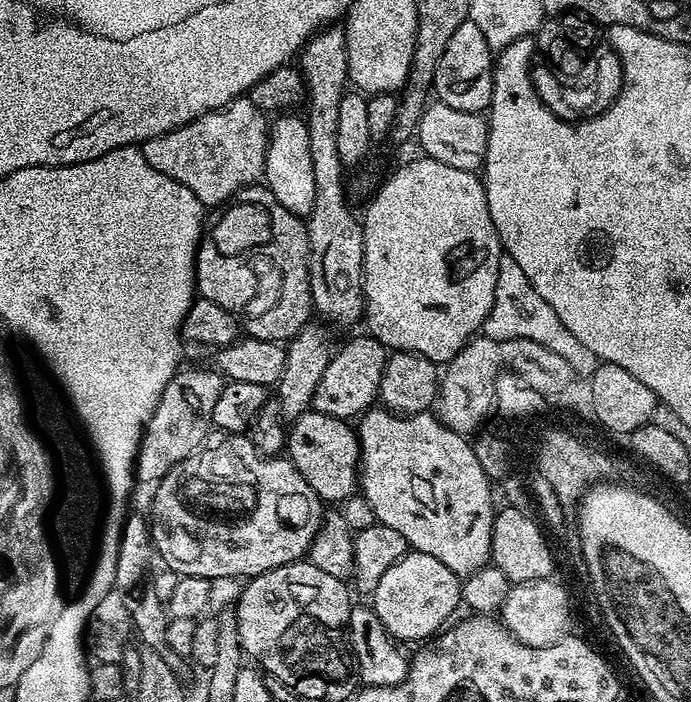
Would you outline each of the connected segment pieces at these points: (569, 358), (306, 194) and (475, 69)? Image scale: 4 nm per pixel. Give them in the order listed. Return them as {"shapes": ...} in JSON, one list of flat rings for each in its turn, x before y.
{"shapes":[[[507,254,501,255,498,262,498,286,494,286,494,306,484,319,482,332,485,337,496,341,520,339,529,345,541,344,544,348,540,348,545,353,561,355,580,378,591,377,593,370,598,367,596,355,586,350,586,346,582,346,582,342,578,342,578,338,574,338,574,334,570,334,570,330,562,326,562,318,558,318,554,310,550,310,546,298,542,298,542,294,538,294,538,290,530,286,530,278,526,278,522,266,518,266,518,262,514,262,514,258]],[[280,114,271,121,263,183,290,210,290,214,307,218,314,206,314,162,310,162,310,134,307,123,296,114]],[[466,19,454,30,446,50,442,50,442,58,438,58,432,83,435,99,454,106,454,110,483,113,491,105,493,83,494,49,486,42,486,34,474,26,472,19]]]}

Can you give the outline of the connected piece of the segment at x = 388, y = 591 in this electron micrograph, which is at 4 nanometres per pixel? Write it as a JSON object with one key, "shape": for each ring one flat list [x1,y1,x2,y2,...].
{"shape":[[412,550,378,578,378,586,370,593,370,606,393,640,424,640,427,636,435,637,453,619,456,607,461,607,461,583,461,577,455,576,450,566,442,566,430,554]]}

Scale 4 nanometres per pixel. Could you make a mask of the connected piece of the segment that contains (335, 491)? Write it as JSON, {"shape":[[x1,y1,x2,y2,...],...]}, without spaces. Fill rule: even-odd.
{"shape":[[315,410,303,412,300,417,291,421,287,429,286,456,292,461,298,474,302,474,302,478,306,478,306,482,319,494,321,501,343,502,357,491,360,441,357,429,349,421]]}

